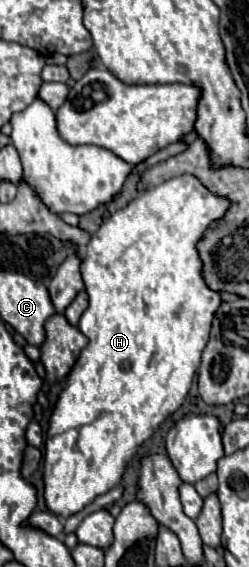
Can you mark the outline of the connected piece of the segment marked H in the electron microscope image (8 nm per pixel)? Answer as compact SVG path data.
M180 175L180 177L164 181L162 185L154 187L154 189L144 191L142 195L132 199L124 209L118 209L114 215L110 215L110 219L106 219L100 225L100 229L92 235L92 241L86 245L86 251L82 255L82 279L84 279L84 285L86 285L86 291L90 297L90 305L84 311L84 315L80 317L78 329L88 337L88 345L80 351L74 367L66 375L66 387L60 391L58 401L52 409L52 415L48 421L48 431L46 431L46 441L44 441L44 471L42 471L44 501L46 501L48 511L52 511L56 517L68 519L70 515L74 515L74 513L82 511L86 505L90 505L98 495L104 495L114 485L118 485L130 459L136 455L140 445L146 439L150 439L154 431L158 431L158 427L166 421L168 415L172 415L174 411L178 411L182 407L182 403L192 387L194 373L200 365L200 355L208 343L212 317L222 303L220 293L212 293L204 285L204 279L200 277L200 257L196 253L196 241L200 239L200 233L204 233L204 229L208 229L208 221L214 221L216 217L220 217L220 213L224 213L224 201L220 201L220 197L216 197L214 193L208 193L208 189L204 189L204 185L200 185L200 181L196 181L196 177Z

